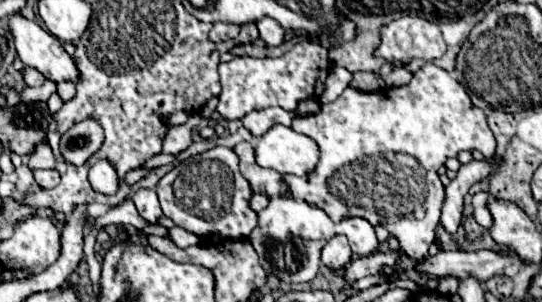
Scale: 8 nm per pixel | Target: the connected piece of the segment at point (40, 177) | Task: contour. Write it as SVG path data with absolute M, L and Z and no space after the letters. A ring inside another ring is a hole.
M38 169L38 171L34 171L34 179L40 187L52 189L60 183L60 173L56 169Z

